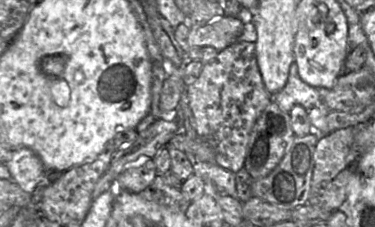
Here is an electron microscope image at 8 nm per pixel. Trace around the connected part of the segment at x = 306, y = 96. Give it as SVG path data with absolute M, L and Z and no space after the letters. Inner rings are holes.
M295 60L291 63L289 76L283 89L273 96L279 108L290 112L294 105L300 104L306 110L315 107L321 101L321 94L317 88L305 83L299 76Z

